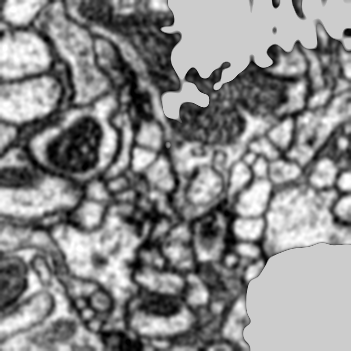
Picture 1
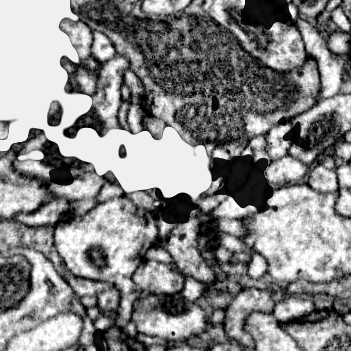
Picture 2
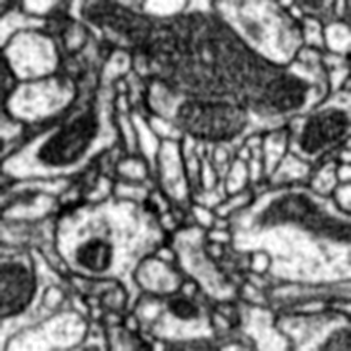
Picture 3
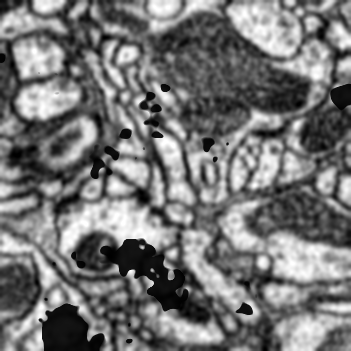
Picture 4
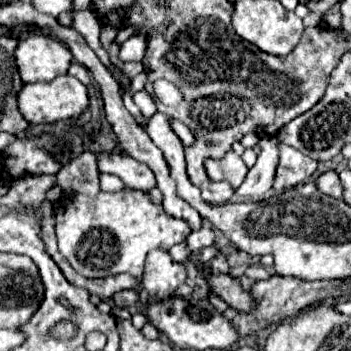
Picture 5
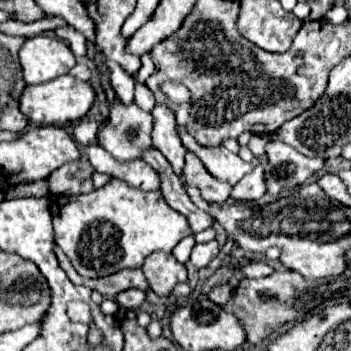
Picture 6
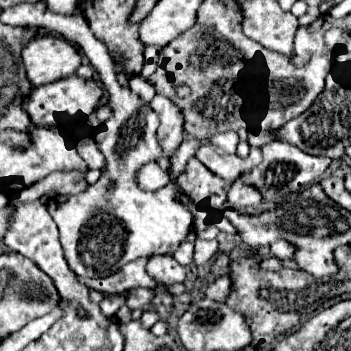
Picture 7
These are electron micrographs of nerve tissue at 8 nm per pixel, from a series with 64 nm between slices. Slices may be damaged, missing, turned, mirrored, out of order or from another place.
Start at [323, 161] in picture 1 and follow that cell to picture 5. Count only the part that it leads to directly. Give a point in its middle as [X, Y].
[329, 184]

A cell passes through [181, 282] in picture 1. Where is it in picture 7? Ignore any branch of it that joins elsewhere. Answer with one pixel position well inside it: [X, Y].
[165, 269]

